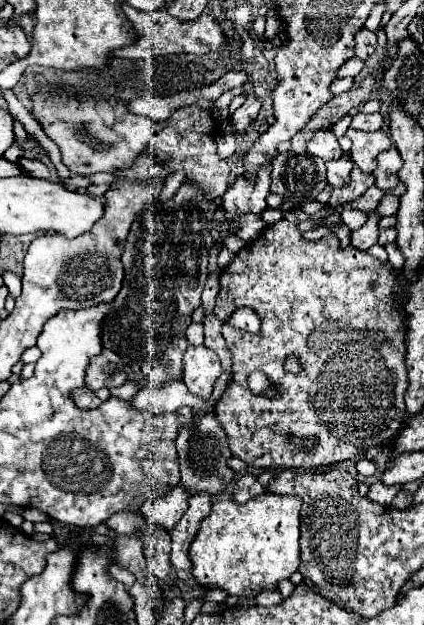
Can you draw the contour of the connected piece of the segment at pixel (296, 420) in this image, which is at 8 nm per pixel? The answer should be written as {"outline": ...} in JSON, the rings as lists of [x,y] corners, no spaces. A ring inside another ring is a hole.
{"outline":[[[282,218],[280,222],[276,222],[274,226],[266,226],[266,230],[254,238],[252,242],[248,242],[236,256],[234,260],[228,264],[228,268],[222,272],[220,276],[220,292],[216,296],[216,306],[214,306],[214,314],[222,324],[222,336],[226,338],[226,346],[232,352],[232,382],[228,384],[228,388],[224,390],[224,394],[220,396],[214,414],[218,418],[218,422],[222,424],[226,436],[228,436],[228,446],[232,450],[234,456],[238,456],[240,460],[244,460],[246,464],[254,466],[254,468],[268,468],[268,470],[276,470],[276,468],[292,468],[292,470],[310,470],[310,468],[318,468],[318,466],[330,466],[342,460],[350,460],[350,458],[364,458],[366,450],[372,448],[374,444],[380,442],[388,442],[396,436],[396,432],[400,430],[404,418],[406,418],[406,406],[404,406],[404,394],[408,390],[408,374],[406,374],[406,366],[404,366],[404,310],[402,306],[398,306],[400,300],[404,298],[394,298],[392,290],[400,288],[398,284],[398,274],[392,272],[392,266],[388,262],[380,262],[376,258],[372,258],[368,252],[356,250],[354,246],[346,246],[340,248],[338,236],[334,232],[330,232],[328,236],[312,242],[312,240],[304,240],[304,236],[300,234],[296,222],[290,222],[286,218]],[[238,306],[250,306],[258,312],[260,320],[262,320],[262,328],[258,334],[248,334],[242,330],[236,330],[232,326],[226,324],[228,316],[238,308]],[[288,356],[296,356],[302,370],[300,372],[288,372],[286,370],[286,358]],[[252,372],[264,372],[268,376],[270,382],[276,382],[282,388],[280,398],[276,400],[268,400],[264,396],[256,396],[250,386],[248,386],[248,376]]]}

